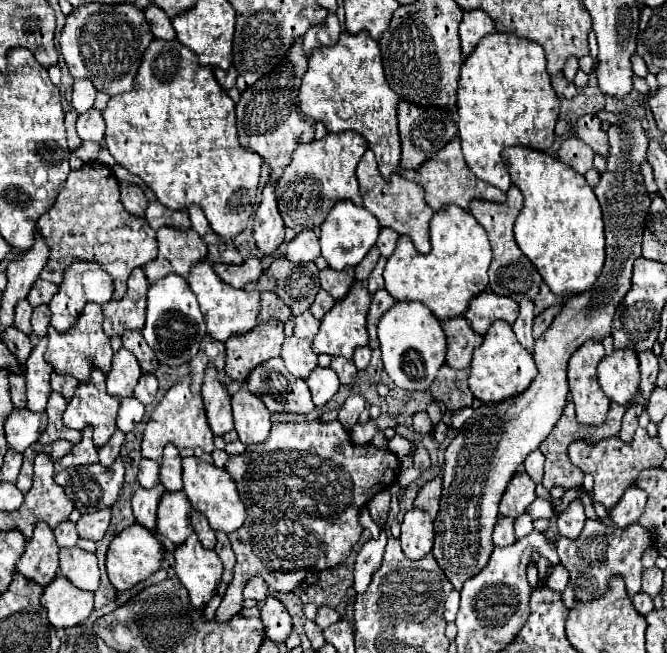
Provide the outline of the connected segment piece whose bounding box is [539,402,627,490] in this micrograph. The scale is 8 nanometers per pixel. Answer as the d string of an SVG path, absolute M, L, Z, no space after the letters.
M567 402L561 420L555 424L553 432L551 432L551 434L541 442L541 446L539 446L539 450L541 450L543 456L547 458L547 468L545 468L545 476L543 476L543 486L545 486L547 490L553 488L553 486L563 486L563 488L567 488L567 490L581 486L581 484L583 484L583 472L581 472L577 466L573 466L573 464L569 462L569 458L567 458L567 448L569 448L569 444L571 444L573 440L601 442L603 438L617 436L619 430L621 430L621 418L623 418L625 410L627 410L627 406L611 404L611 408L609 408L609 418L605 420L605 424L599 426L599 428L591 428L591 426L581 426L581 424L577 424L575 410L573 410L573 402Z

